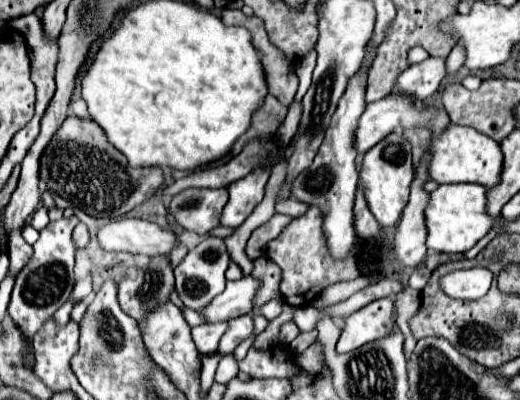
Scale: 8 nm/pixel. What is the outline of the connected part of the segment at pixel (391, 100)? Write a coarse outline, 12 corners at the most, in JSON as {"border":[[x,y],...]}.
{"border":[[407,95],[367,103],[355,133],[359,153],[395,129],[425,127],[437,137],[445,109]]}

